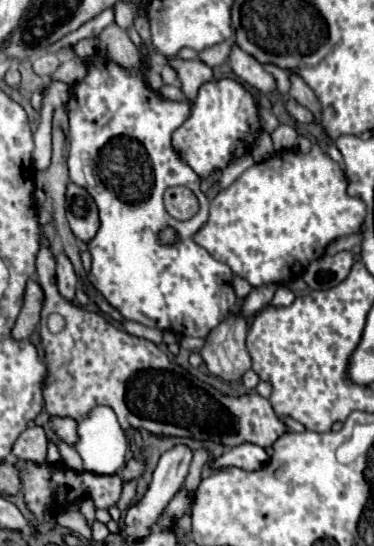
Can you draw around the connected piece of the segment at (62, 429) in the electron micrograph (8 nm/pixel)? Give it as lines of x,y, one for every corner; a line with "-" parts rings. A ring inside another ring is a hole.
54,417
54,419
50,419
50,427
56,431
56,435
62,441
66,441
70,445
76,443
76,421
74,419

